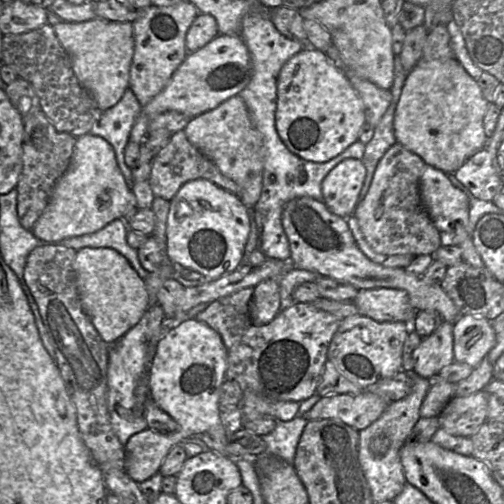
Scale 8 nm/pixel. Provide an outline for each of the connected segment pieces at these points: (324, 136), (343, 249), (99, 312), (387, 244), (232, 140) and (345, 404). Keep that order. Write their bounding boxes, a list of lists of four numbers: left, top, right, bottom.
[[275,46,366,163],[282,197,461,323],[74,247,149,345],[353,142,441,256],[184,95,266,209],[302,391,388,431]]

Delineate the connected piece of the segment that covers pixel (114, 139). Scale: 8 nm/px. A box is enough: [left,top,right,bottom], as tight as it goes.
[90,88,141,188]

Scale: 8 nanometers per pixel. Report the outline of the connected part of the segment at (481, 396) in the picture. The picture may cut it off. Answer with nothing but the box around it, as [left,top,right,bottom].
[440,390,488,437]

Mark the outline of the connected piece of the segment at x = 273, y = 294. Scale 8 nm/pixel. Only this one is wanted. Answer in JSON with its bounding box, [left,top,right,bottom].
[249,272,287,326]

